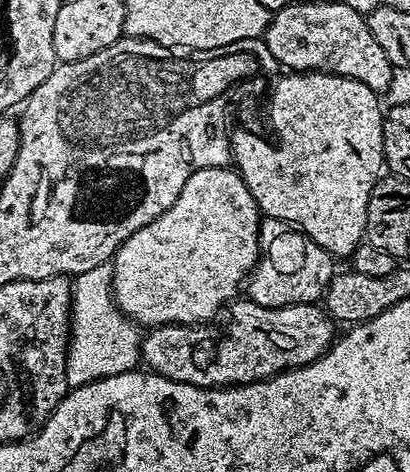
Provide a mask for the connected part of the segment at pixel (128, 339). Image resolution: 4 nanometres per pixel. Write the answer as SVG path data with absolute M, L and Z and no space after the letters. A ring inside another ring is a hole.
M111 263L94 266L94 270L86 270L72 280L72 327L66 358L66 382L69 389L133 371L142 360L141 339L141 329L120 311L112 297Z

